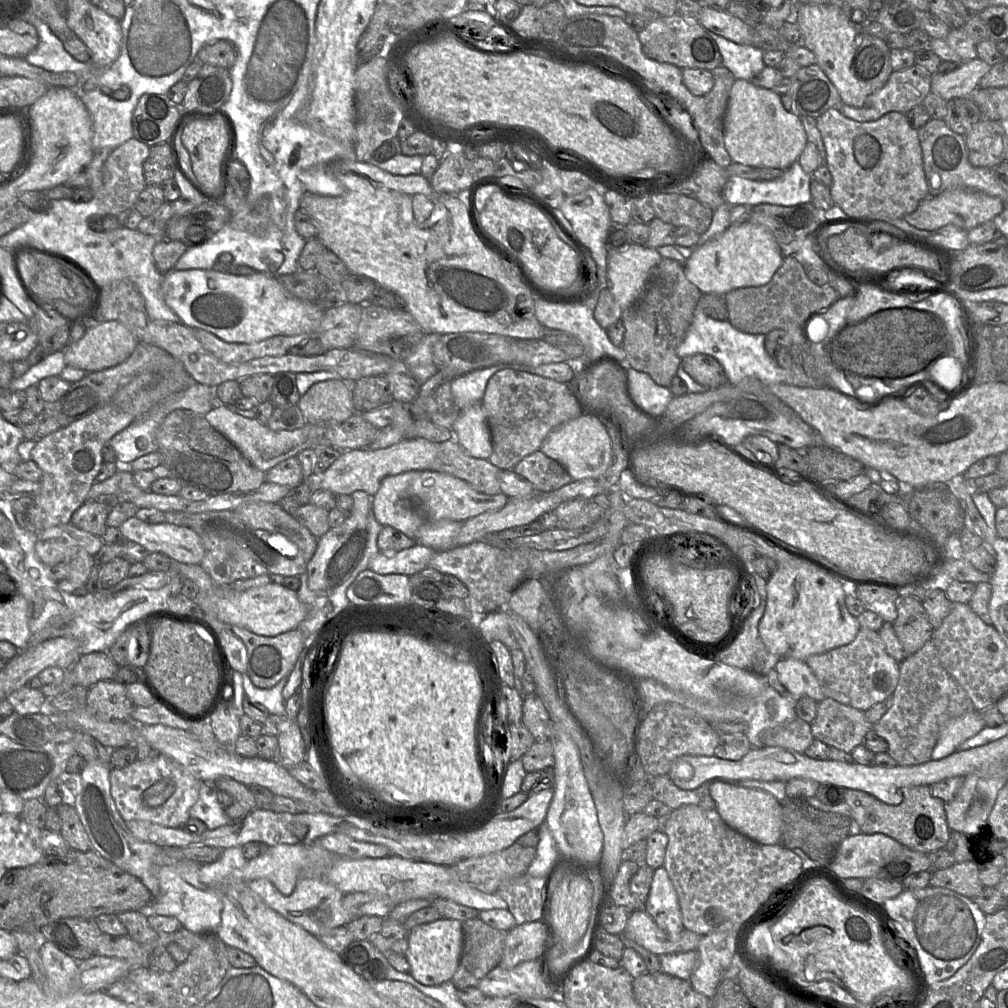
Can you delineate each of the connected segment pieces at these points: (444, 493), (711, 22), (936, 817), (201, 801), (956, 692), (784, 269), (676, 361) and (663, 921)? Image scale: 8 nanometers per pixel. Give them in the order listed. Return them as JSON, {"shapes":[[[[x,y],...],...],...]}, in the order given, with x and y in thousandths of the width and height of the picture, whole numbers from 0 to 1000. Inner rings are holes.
{"shapes":[[[[408,466],[383,472],[370,492],[370,511],[380,522],[388,522],[412,535],[413,526],[422,518],[448,516],[460,518],[483,507],[499,504],[505,493],[499,488],[481,490],[468,484],[460,476],[436,467]]],[[[697,5],[692,22],[699,30],[716,36],[725,42],[745,45],[747,28],[726,16],[720,10],[709,10]]],[[[919,779],[895,782],[895,789],[892,798],[882,799],[860,786],[836,782],[836,795],[842,800],[844,810],[855,826],[875,826],[904,843],[919,847],[938,841],[943,825],[939,817],[938,796],[926,791],[923,780]]],[[[200,777],[195,796],[188,803],[188,812],[200,814],[206,823],[231,815],[216,795],[216,784],[210,777]]],[[[923,633],[915,643],[892,658],[892,673],[882,701],[865,724],[880,736],[879,747],[890,759],[904,760],[924,754],[925,744],[936,719],[966,703],[958,686],[935,661]]],[[[781,254],[761,282],[725,288],[718,293],[718,297],[722,318],[729,326],[742,331],[760,332],[768,326],[798,323],[807,313],[823,305],[833,295],[822,282],[809,283],[802,276],[798,264],[787,254]]],[[[657,255],[635,297],[617,310],[616,317],[620,325],[617,344],[621,350],[621,361],[617,361],[617,364],[639,369],[652,382],[664,385],[677,357],[673,354],[671,346],[687,320],[695,291],[681,276],[677,262]]],[[[659,860],[649,863],[644,888],[636,901],[665,929],[674,929],[680,922],[672,885]]]]}

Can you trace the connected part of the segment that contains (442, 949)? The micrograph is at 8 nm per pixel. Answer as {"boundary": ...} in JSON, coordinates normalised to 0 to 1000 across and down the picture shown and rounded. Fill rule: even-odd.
{"boundary":[[[438,911],[409,921],[405,924],[403,931],[405,941],[401,948],[407,957],[406,966],[413,973],[424,978],[434,978],[439,974],[447,973],[459,943],[458,915]]]}

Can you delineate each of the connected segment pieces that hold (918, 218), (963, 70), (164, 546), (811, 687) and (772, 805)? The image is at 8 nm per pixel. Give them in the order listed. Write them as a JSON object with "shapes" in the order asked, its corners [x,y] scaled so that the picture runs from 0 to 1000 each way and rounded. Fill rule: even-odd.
{"shapes":[[[[946,187],[930,193],[922,192],[897,217],[903,223],[920,229],[928,229],[938,223],[946,223],[961,229],[977,220],[984,219],[996,206],[997,202],[989,195],[981,194],[967,188]]],[[[968,58],[956,61],[947,70],[940,73],[925,73],[924,91],[938,100],[961,96],[983,66],[982,63]]],[[[130,513],[118,523],[125,537],[135,538],[146,547],[166,551],[172,557],[197,560],[203,546],[199,532],[186,522],[169,519],[149,520]]],[[[775,653],[769,660],[774,677],[785,693],[804,691],[814,696],[818,690],[814,681],[799,656],[789,653]]],[[[714,775],[704,779],[704,788],[709,795],[710,805],[723,820],[755,837],[774,836],[777,825],[776,800],[767,789],[755,783],[739,782]]]]}

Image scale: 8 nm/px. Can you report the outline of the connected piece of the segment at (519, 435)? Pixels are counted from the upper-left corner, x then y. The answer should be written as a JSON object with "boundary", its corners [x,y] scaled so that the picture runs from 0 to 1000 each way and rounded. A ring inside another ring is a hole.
{"boundary":[[[507,365],[497,366],[486,374],[478,396],[478,403],[482,410],[489,443],[484,456],[497,466],[509,466],[519,454],[536,446],[539,437],[549,426],[579,408],[565,382]]]}

